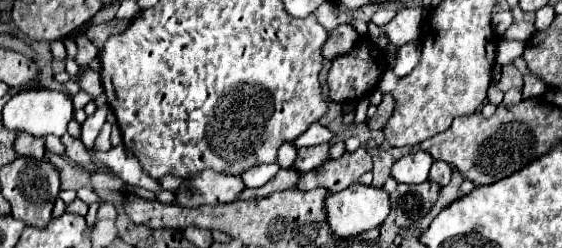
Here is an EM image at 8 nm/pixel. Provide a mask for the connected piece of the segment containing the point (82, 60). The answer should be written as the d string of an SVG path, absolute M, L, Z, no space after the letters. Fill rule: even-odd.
M79 34L77 38L75 38L75 44L77 44L77 56L75 56L75 62L81 66L81 68L85 68L97 54L99 54L99 50L89 42L89 38L85 36L85 34Z

